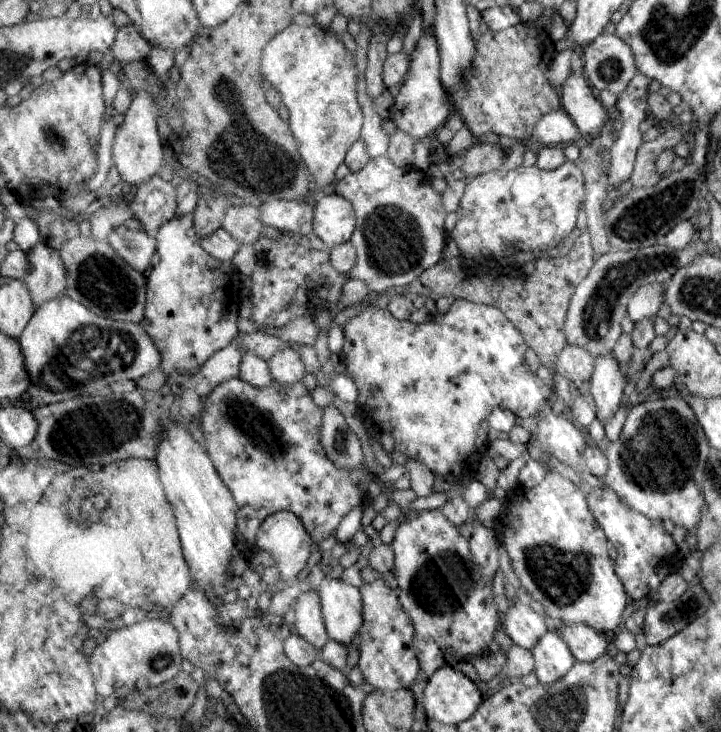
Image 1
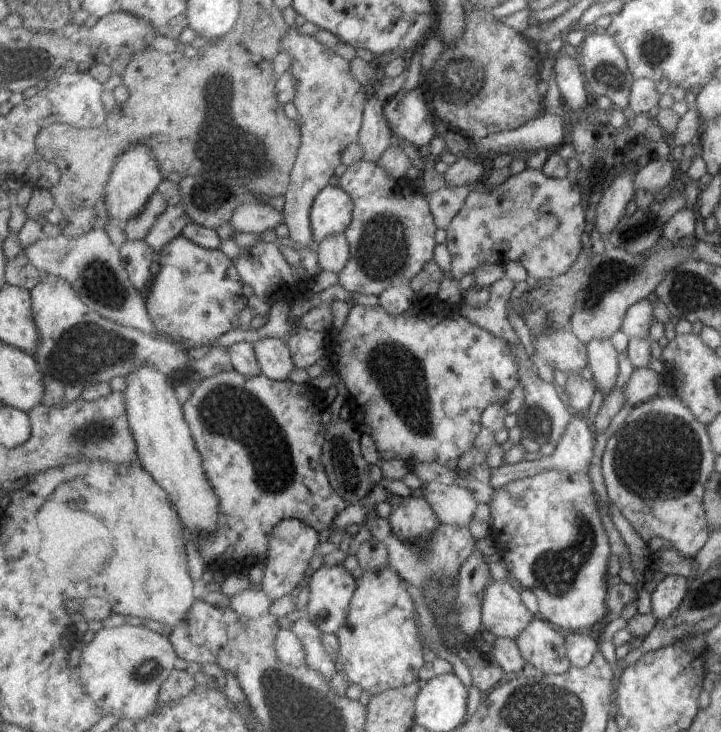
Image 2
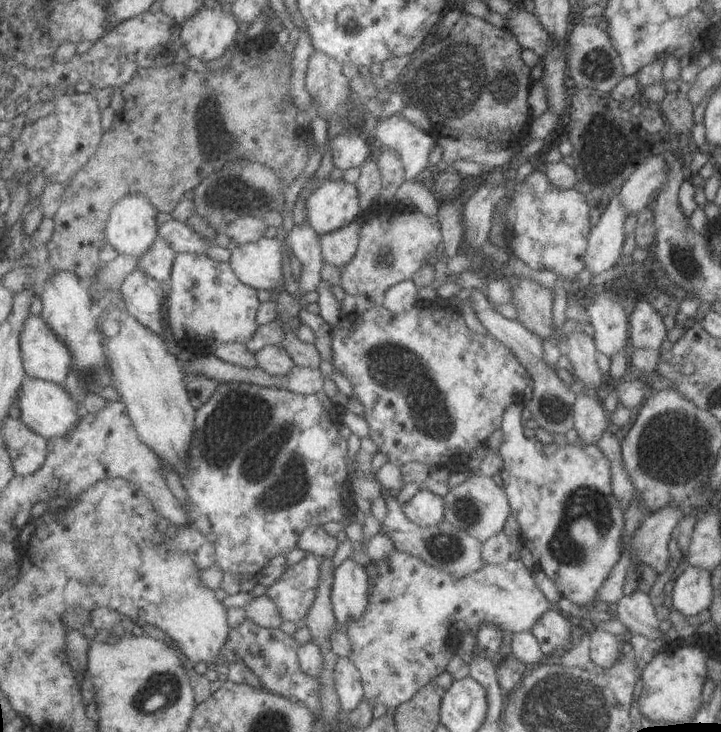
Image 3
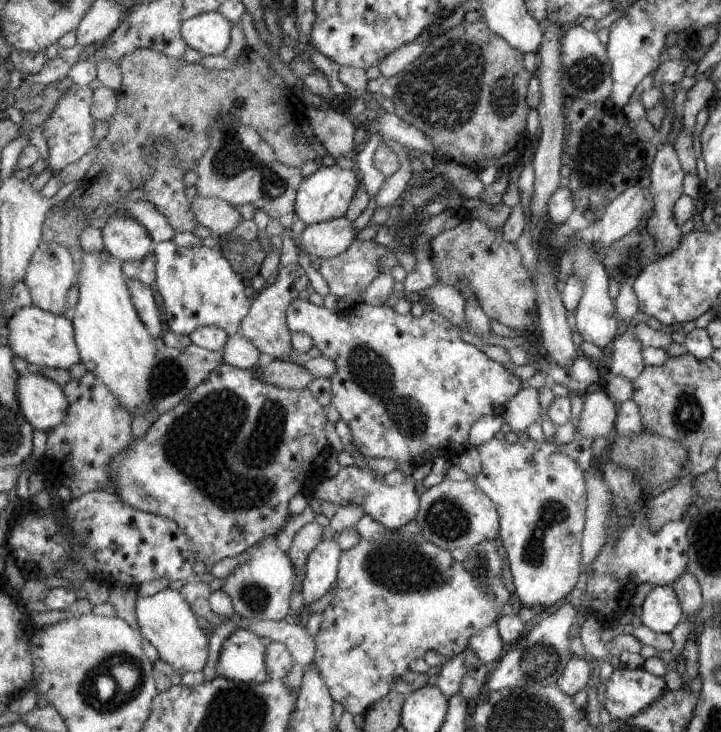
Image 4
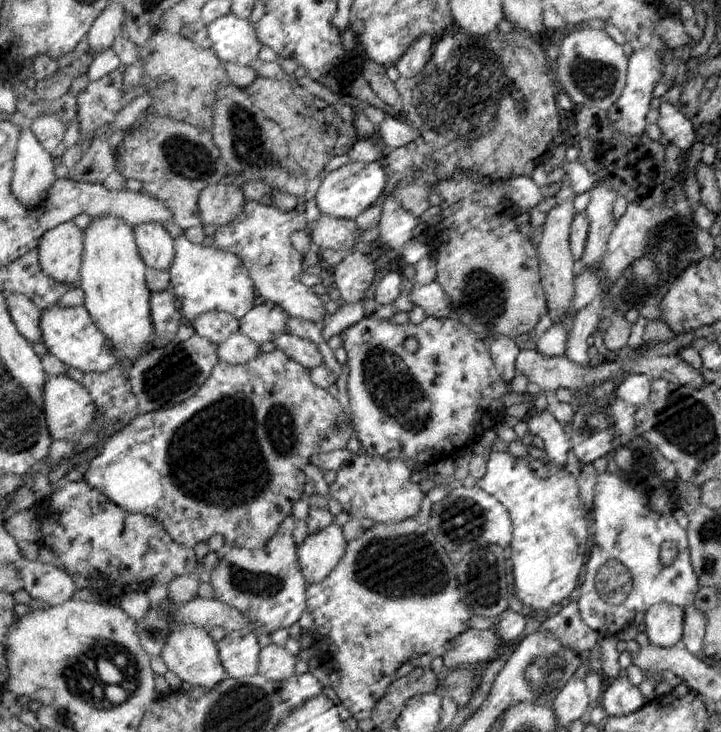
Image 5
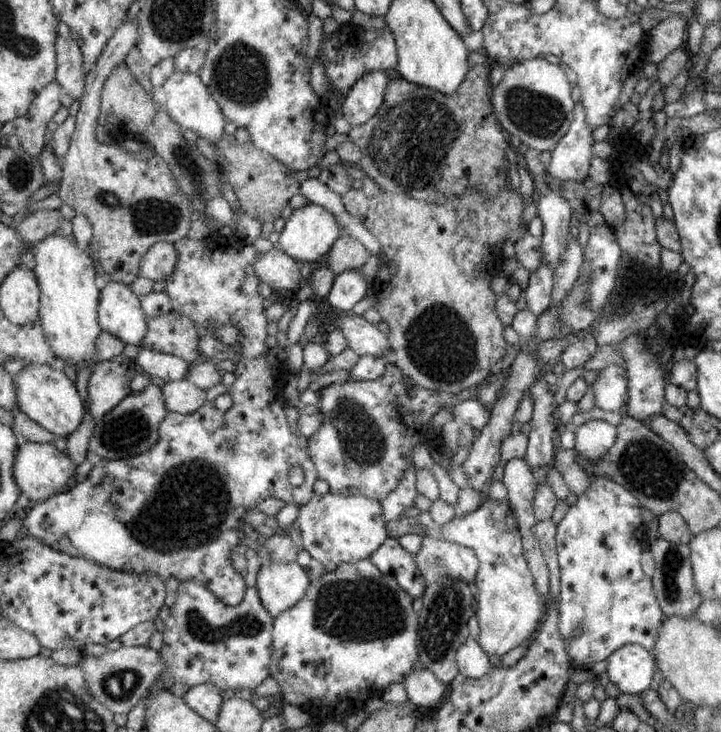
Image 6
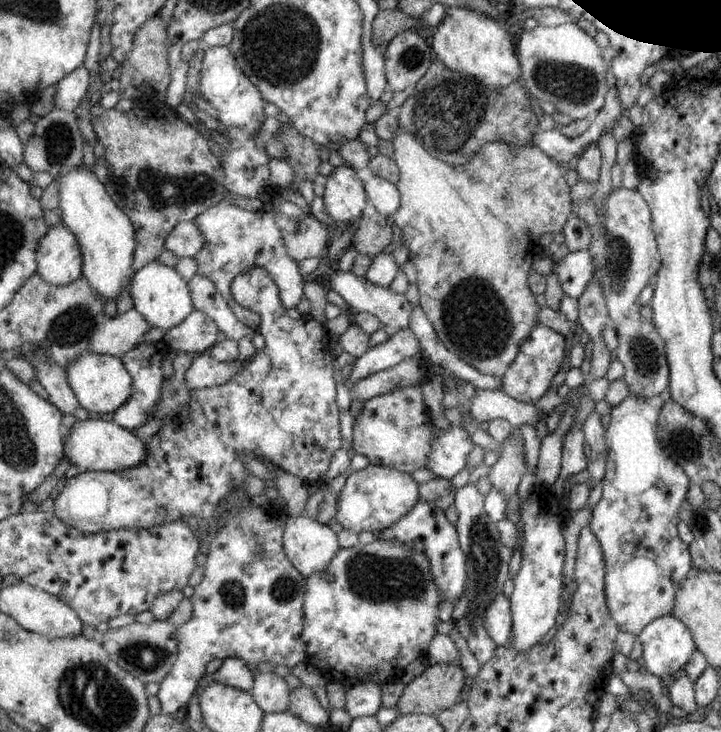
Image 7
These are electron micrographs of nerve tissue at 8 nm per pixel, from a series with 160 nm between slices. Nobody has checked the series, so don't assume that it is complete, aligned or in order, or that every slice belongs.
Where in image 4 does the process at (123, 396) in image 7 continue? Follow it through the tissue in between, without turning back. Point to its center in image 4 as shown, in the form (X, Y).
(46, 340)

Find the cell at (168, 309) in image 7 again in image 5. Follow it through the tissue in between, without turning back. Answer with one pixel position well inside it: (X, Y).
(158, 247)

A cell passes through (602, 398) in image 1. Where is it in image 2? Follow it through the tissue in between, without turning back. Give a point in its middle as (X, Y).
(602, 358)

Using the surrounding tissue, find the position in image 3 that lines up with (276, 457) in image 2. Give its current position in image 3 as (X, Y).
(295, 463)

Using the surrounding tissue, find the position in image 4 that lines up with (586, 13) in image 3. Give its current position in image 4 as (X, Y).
(590, 23)

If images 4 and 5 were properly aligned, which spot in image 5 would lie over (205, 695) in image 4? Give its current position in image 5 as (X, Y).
(207, 689)

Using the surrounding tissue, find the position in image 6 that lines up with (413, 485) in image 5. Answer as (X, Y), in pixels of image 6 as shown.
(380, 529)

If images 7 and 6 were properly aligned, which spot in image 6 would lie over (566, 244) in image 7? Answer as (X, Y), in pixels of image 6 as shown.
(524, 272)

